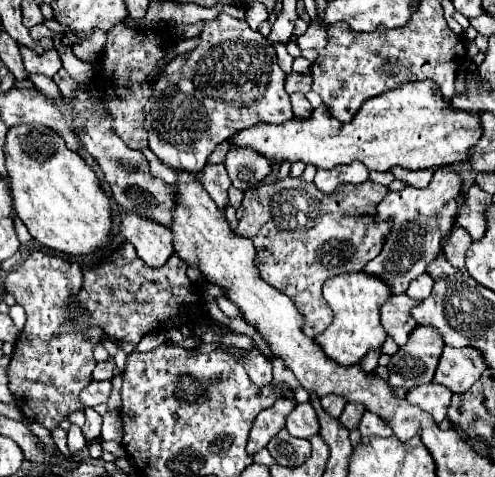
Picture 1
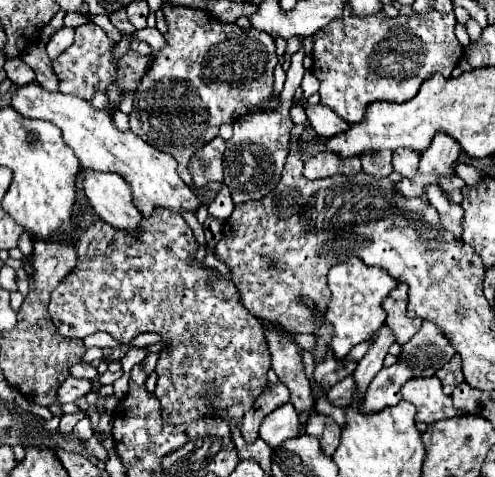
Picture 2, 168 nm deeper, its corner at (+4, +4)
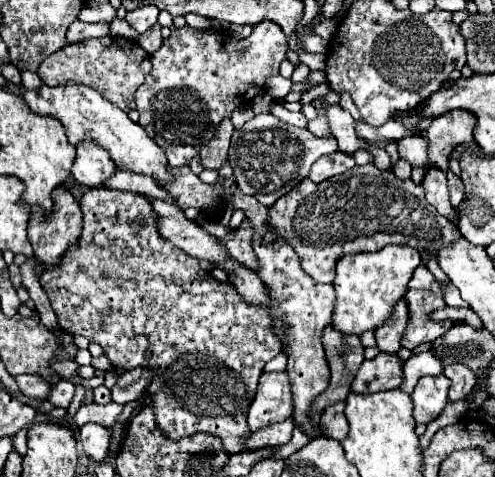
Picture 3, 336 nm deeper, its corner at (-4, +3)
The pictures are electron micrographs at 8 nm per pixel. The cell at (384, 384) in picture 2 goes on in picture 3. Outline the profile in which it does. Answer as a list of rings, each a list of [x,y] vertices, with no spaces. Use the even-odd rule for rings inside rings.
[[[432,351],[416,353],[408,361],[404,361],[404,383],[402,383],[400,389],[412,393],[412,389],[416,387],[420,377],[440,375],[442,371],[444,371],[444,365],[436,355],[432,355]]]

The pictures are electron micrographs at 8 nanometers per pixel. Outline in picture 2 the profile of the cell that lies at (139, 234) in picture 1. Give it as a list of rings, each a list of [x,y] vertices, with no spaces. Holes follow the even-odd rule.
[[[86,170],[84,192],[104,222],[116,230],[124,230],[130,236],[140,238],[142,214],[134,206],[128,182],[124,182],[120,174]]]

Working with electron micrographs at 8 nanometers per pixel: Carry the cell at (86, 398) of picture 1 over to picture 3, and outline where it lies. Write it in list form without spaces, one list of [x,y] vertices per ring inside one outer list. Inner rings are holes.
[[[60,379],[56,385],[52,385],[52,389],[50,389],[50,403],[54,405],[54,407],[68,407],[70,405],[70,401],[72,401],[72,397],[74,397],[74,385],[70,383],[70,381],[66,381],[66,379]]]

